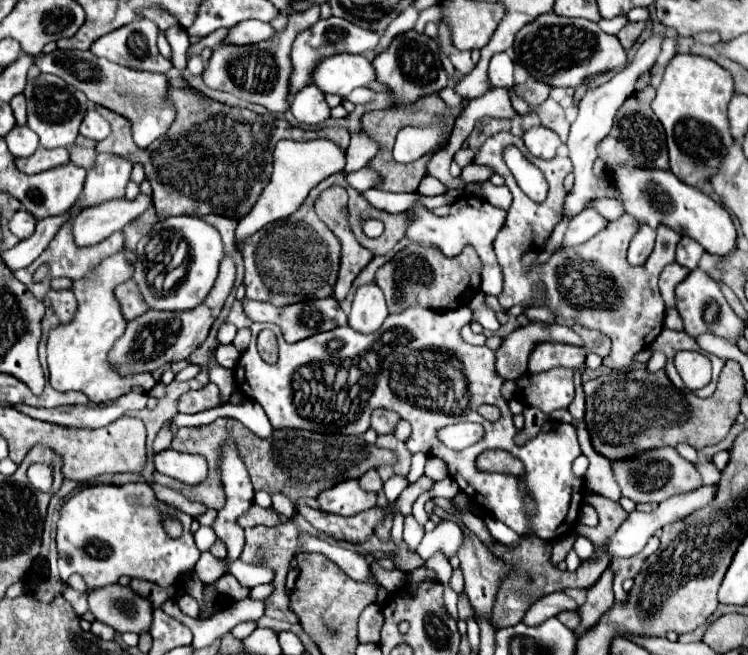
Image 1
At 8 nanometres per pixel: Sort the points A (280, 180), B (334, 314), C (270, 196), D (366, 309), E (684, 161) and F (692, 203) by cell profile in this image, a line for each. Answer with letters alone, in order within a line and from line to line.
A C
B
D
E
F

